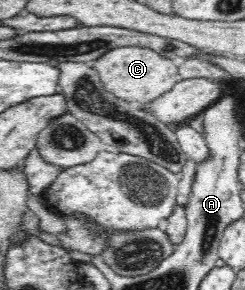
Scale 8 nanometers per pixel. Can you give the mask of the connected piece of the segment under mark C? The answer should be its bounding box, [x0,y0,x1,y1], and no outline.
[94,47,180,106]

